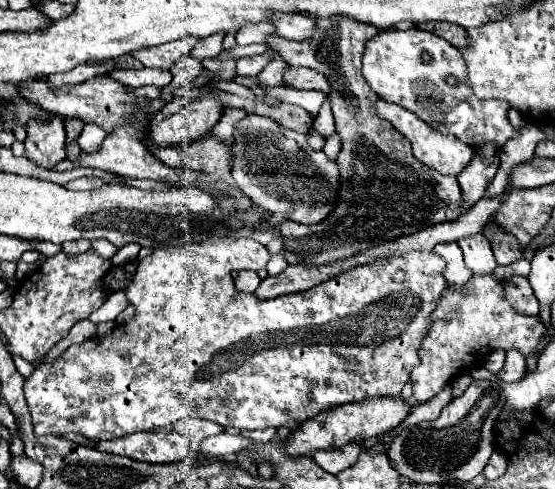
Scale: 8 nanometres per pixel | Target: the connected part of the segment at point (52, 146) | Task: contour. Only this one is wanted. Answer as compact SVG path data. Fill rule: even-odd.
M60 116L50 120L48 124L40 124L38 120L28 122L26 136L26 158L36 166L54 168L66 158L64 148L64 122Z

